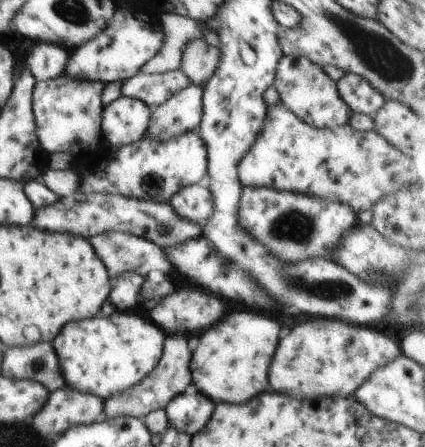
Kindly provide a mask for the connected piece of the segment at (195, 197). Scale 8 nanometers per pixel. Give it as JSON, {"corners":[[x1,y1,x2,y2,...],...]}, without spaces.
{"corners":[[203,184,183,187,170,199,169,204,178,217,200,225,200,229,204,229,214,211,214,197]]}

